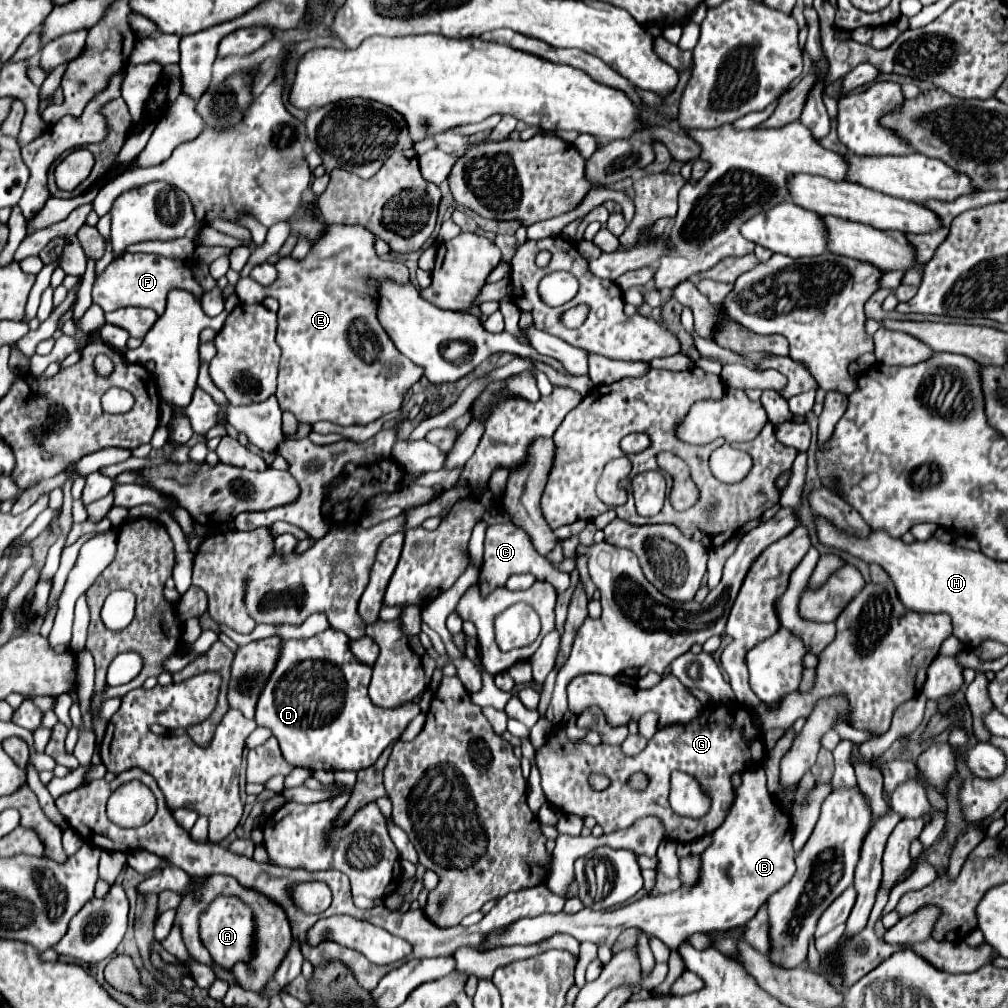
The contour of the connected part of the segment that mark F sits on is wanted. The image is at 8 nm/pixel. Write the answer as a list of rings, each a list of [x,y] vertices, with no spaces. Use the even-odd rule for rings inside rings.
[[[125,253],[123,257],[111,261],[103,273],[97,275],[93,283],[93,303],[103,311],[113,311],[129,305],[149,307],[161,317],[167,305],[167,293],[171,289],[185,289],[193,293],[197,299],[203,295],[203,287],[193,277],[193,261],[191,259],[171,259],[155,253]]]

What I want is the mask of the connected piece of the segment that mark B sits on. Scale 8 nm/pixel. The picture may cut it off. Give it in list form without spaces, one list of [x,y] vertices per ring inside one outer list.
[[[751,767],[743,773],[743,785],[737,789],[737,799],[727,819],[719,829],[715,829],[711,845],[701,853],[701,873],[697,883],[683,885],[677,891],[665,895],[647,895],[611,913],[583,909],[575,915],[559,911],[553,915],[549,913],[539,917],[525,917],[505,929],[495,929],[493,933],[489,933],[489,937],[485,937],[477,951],[483,953],[497,947],[533,945],[557,933],[567,933],[573,935],[577,941],[601,943],[599,959],[603,965],[607,965],[611,961],[611,945],[627,927],[639,927],[647,935],[655,935],[669,949],[677,949],[693,933],[741,929],[747,921],[755,917],[759,907],[767,903],[767,899],[775,891],[791,881],[795,873],[791,817],[767,791],[765,781],[767,777],[763,767]]]

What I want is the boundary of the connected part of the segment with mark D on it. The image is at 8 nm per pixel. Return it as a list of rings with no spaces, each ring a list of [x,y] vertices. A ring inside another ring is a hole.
[[[329,627],[327,631],[315,633],[309,639],[285,641],[273,677],[269,677],[259,697],[255,721],[257,725],[271,729],[273,737],[277,737],[277,741],[281,743],[285,761],[295,767],[305,767],[311,771],[367,769],[377,761],[377,757],[383,753],[387,745],[391,745],[401,737],[409,721],[421,713],[419,705],[415,703],[405,705],[405,709],[393,709],[393,713],[385,713],[385,709],[373,707],[367,695],[369,681],[371,681],[371,665],[365,665],[357,657],[353,657],[349,649],[349,637],[337,629]]]

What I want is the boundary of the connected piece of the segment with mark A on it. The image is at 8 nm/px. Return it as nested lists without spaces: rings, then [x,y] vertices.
[[[219,895],[199,915],[199,939],[211,959],[223,969],[233,969],[237,963],[251,963],[255,955],[255,917],[249,905],[237,897]]]

